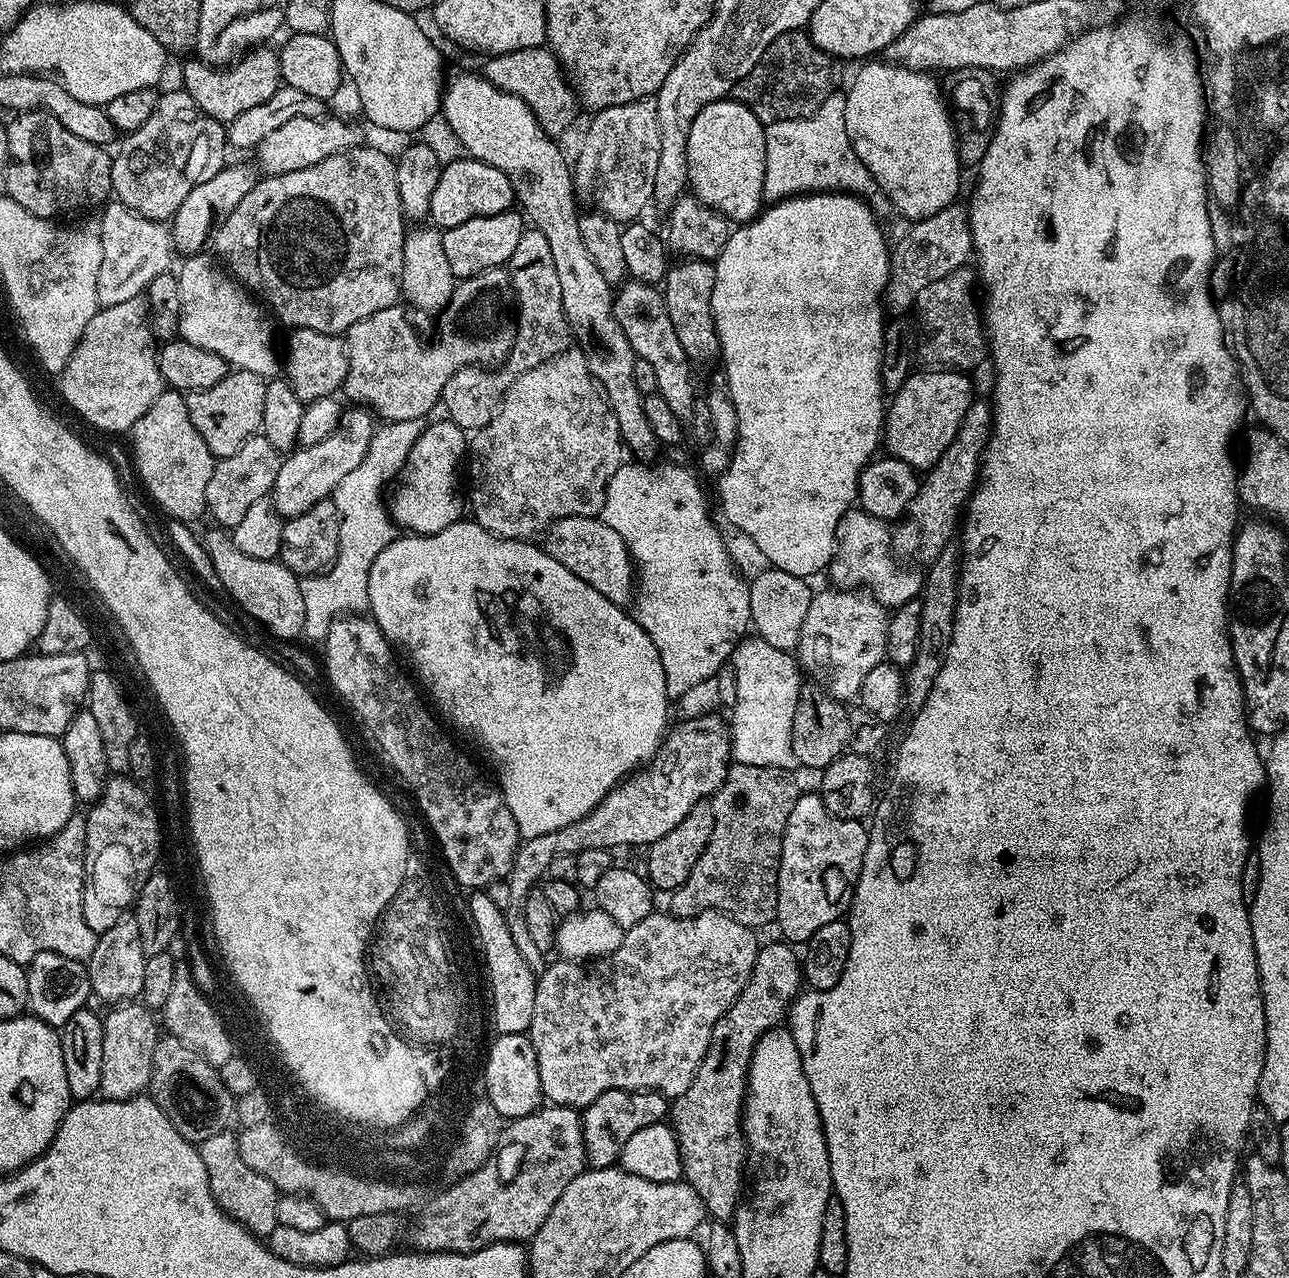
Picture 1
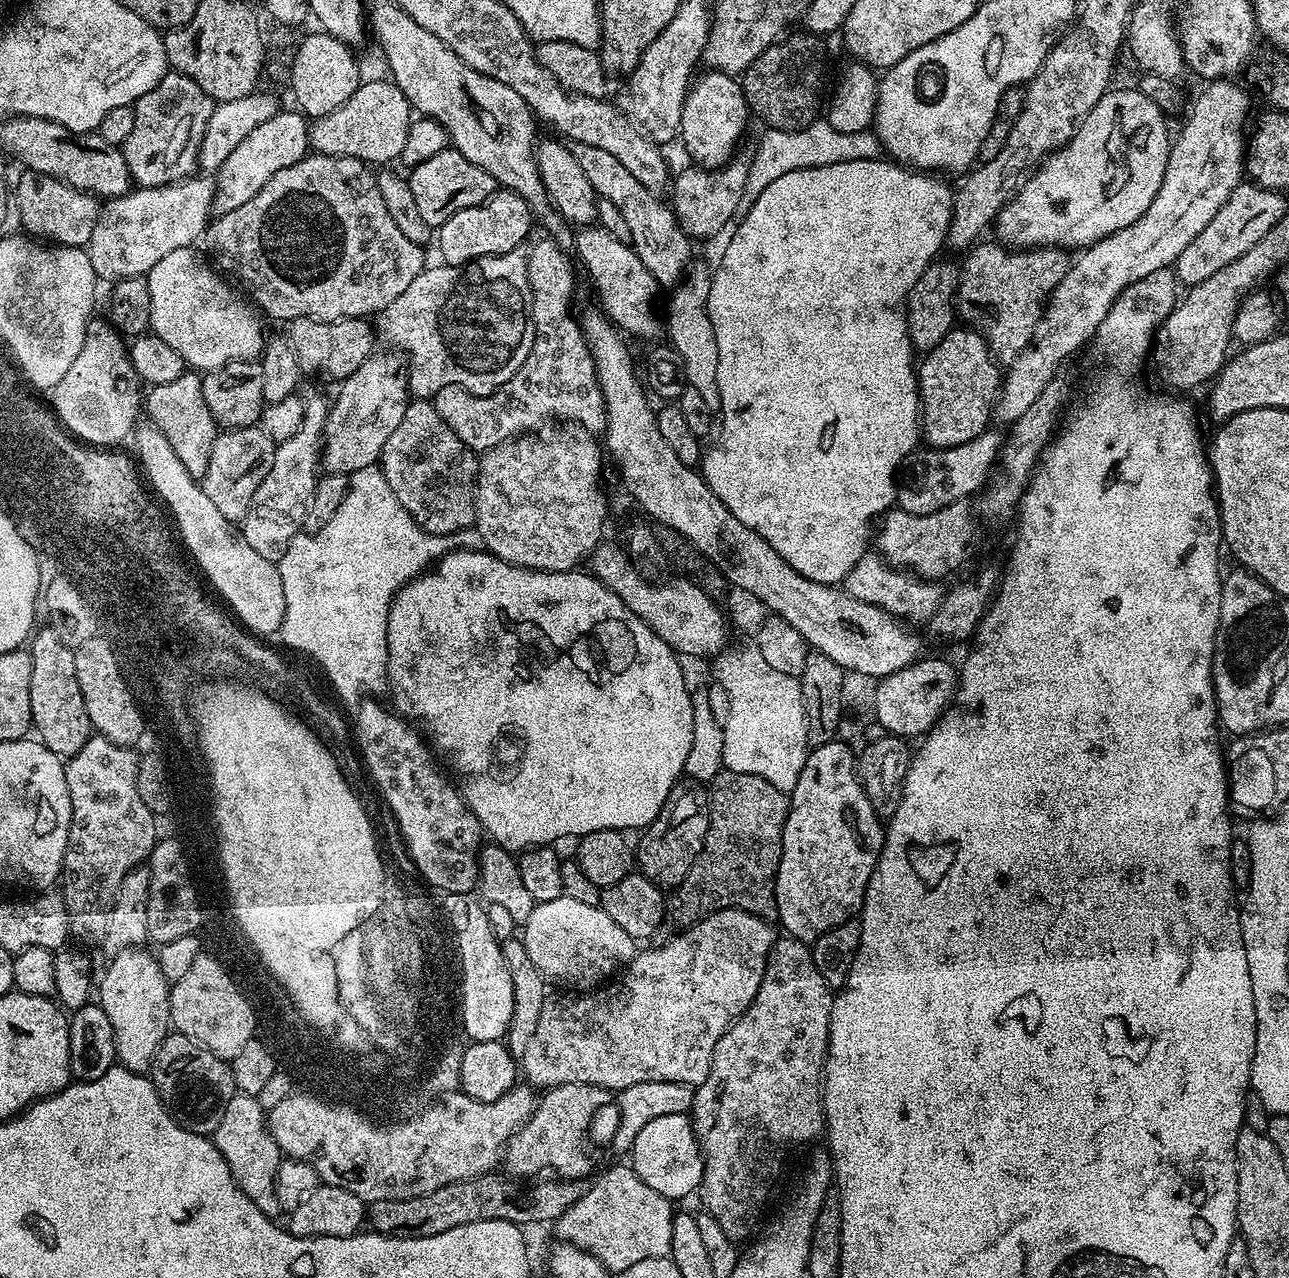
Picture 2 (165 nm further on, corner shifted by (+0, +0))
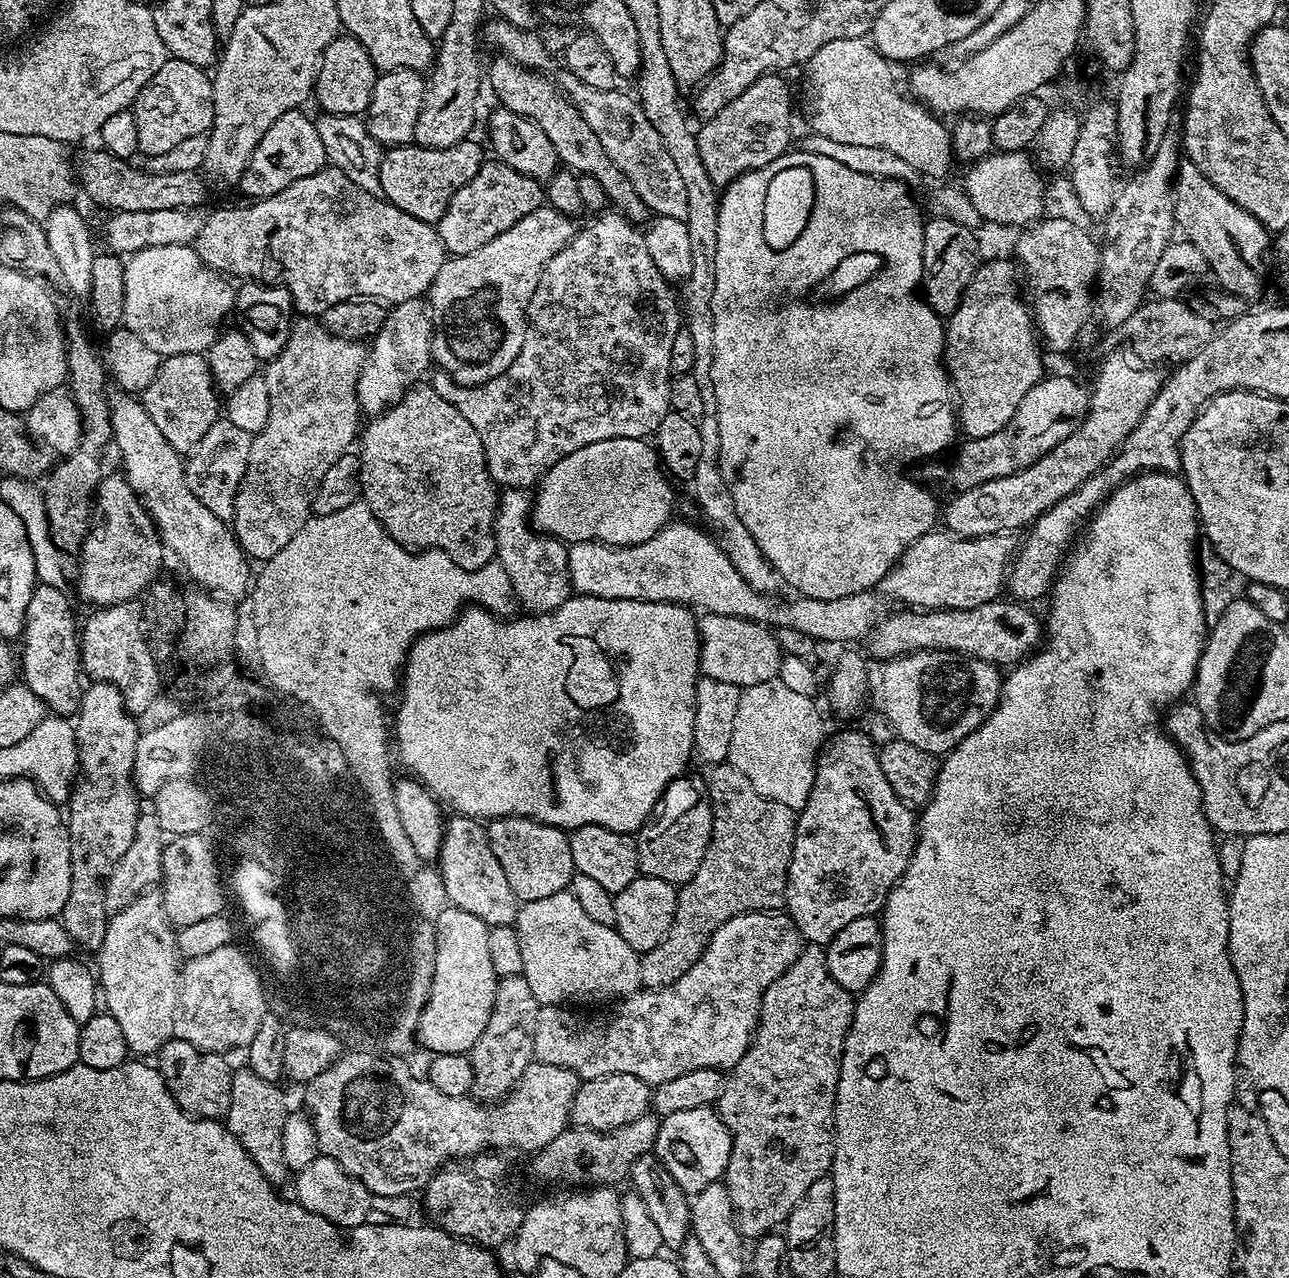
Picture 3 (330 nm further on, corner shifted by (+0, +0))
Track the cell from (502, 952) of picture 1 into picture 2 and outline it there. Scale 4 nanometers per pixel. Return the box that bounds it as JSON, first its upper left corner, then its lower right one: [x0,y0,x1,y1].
[442,892,514,1041]

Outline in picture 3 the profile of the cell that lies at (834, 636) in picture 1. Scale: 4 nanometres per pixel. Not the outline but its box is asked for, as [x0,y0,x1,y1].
[879,530,1018,610]

